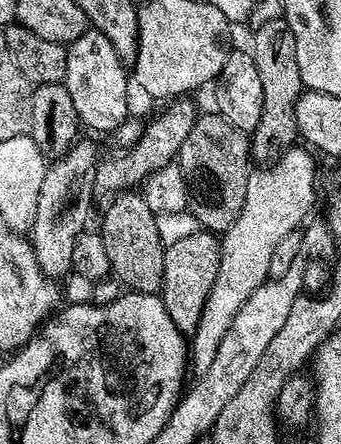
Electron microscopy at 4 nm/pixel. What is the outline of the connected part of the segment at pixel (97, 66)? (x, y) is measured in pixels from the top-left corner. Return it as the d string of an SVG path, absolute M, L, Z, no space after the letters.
M89 29L77 37L77 41L66 44L67 60L65 61L65 77L62 84L69 89L69 97L73 97L73 106L77 108L77 117L84 128L92 127L95 131L107 131L113 133L129 117L127 111L127 83L129 87L129 71L117 57L117 49L105 33Z

